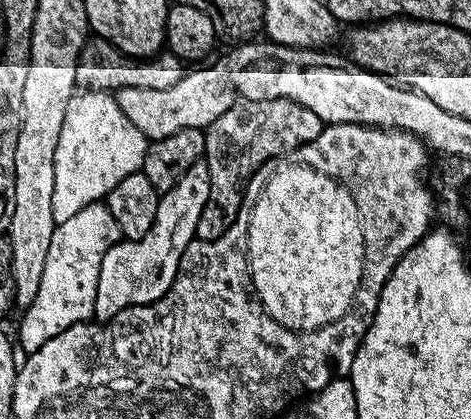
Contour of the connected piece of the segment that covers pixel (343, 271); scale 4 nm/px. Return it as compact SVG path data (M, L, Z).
M285 164L285 169L280 169L264 185L260 198L251 202L248 218L248 273L252 276L252 288L256 290L256 298L260 305L278 324L296 333L309 333L315 329L326 327L334 323L342 315L346 315L356 299L356 292L362 279L364 266L364 241L362 239L362 219L358 207L354 207L354 199L350 199L350 191L339 185L330 175L322 175L322 171L314 171L305 165Z

